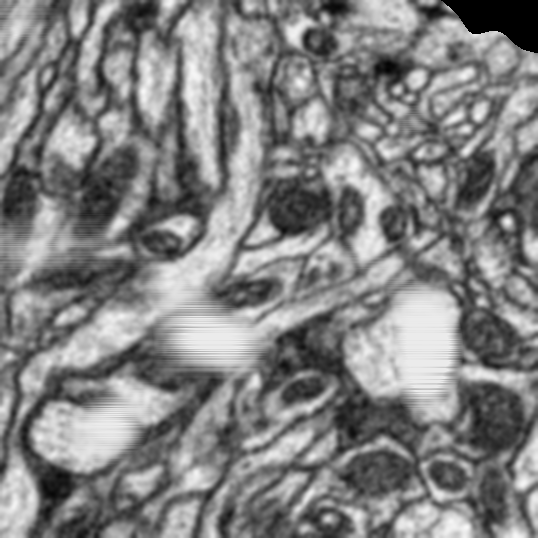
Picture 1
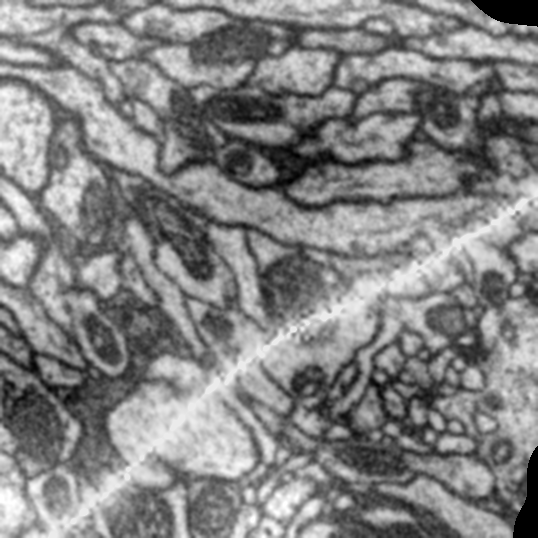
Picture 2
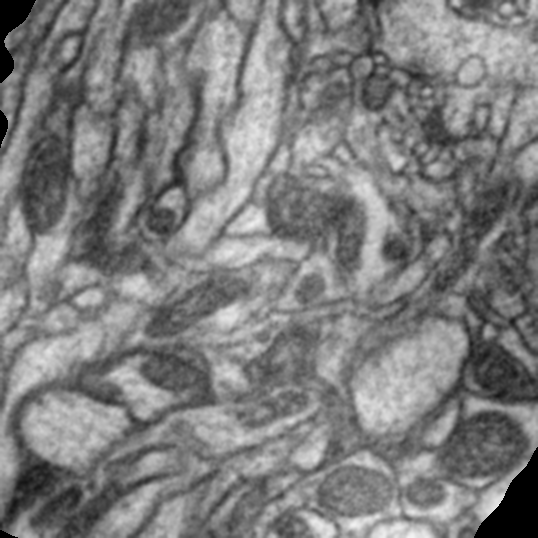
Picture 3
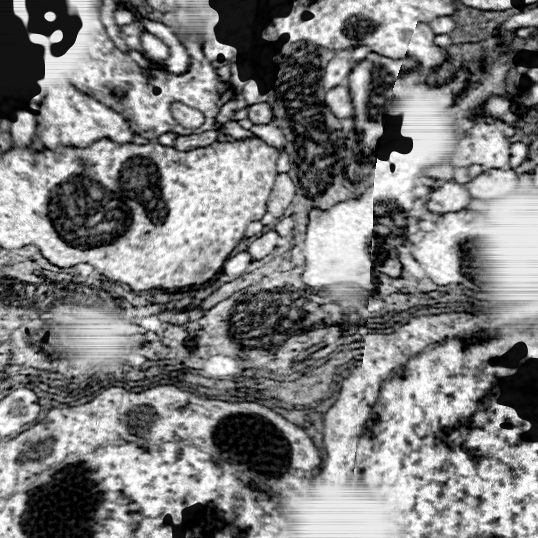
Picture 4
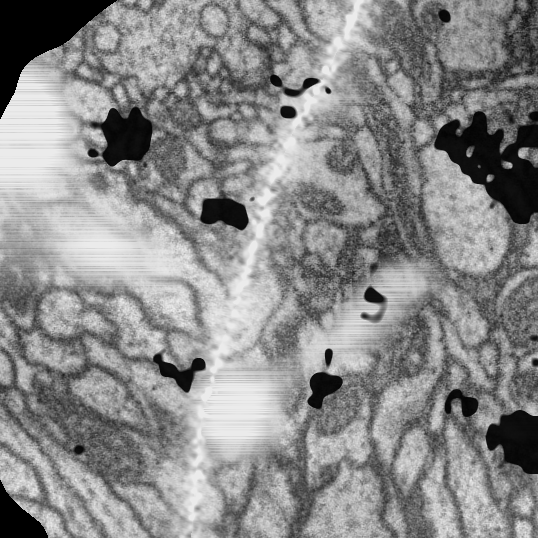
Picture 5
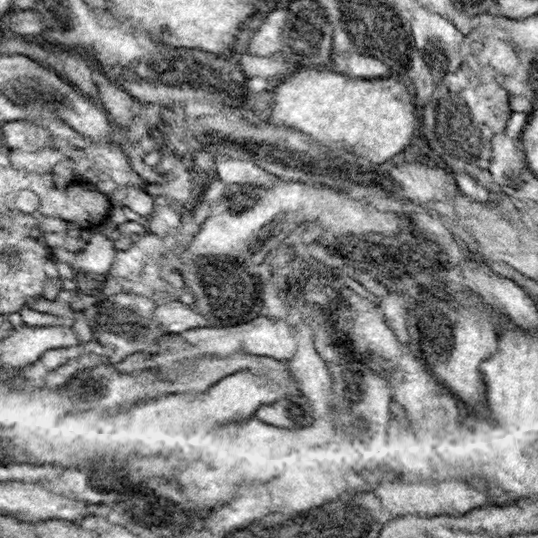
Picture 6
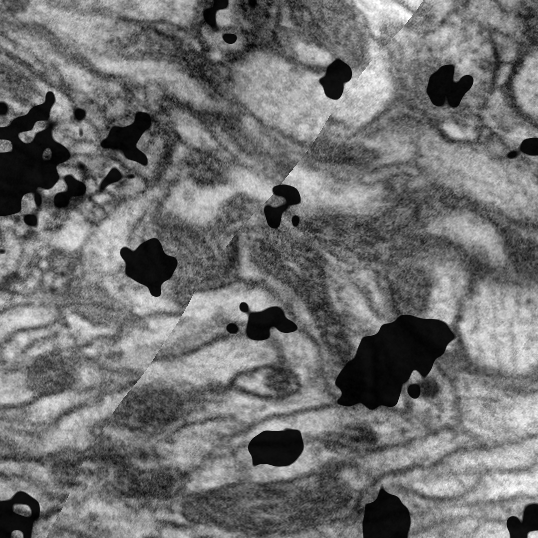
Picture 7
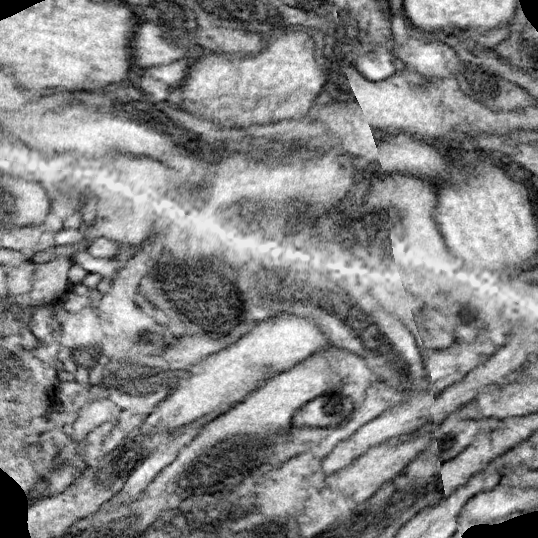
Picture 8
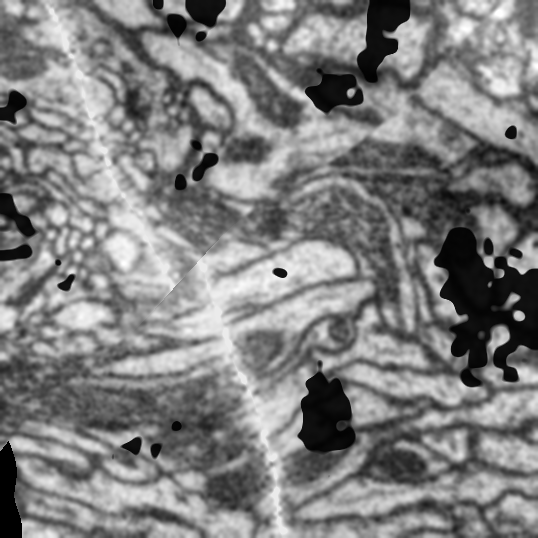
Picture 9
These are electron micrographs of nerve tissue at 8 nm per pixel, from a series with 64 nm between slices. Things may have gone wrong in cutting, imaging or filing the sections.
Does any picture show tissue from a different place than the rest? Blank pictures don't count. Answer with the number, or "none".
4

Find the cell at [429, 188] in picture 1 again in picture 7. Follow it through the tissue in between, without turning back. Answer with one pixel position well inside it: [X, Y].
[134, 185]

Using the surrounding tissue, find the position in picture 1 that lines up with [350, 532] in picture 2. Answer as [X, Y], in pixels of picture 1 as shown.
[537, 220]

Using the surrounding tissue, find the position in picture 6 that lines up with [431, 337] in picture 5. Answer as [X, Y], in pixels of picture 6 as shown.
[424, 222]

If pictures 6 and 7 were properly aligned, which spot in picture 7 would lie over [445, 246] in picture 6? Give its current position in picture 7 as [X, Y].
[425, 200]

